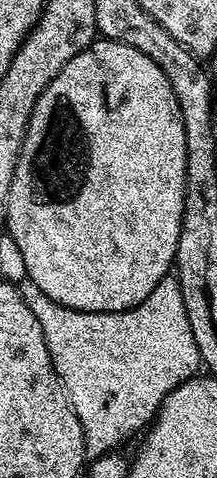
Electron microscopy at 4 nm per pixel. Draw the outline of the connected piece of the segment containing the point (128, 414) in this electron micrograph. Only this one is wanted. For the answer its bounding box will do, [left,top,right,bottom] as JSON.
[18,276,200,460]

